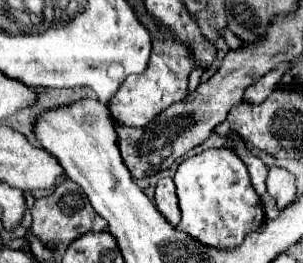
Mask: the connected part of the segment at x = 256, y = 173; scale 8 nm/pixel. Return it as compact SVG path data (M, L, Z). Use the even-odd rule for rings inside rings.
M227 133L225 137L227 137L229 141L233 141L233 143L235 143L231 149L233 149L235 153L239 153L239 157L243 159L243 163L247 165L255 193L257 193L257 195L263 195L263 193L265 193L265 177L267 177L267 165L265 165L265 163L263 163L263 161L261 161L257 155L253 155L253 153L251 153L251 151L245 147L243 139L241 139L237 133Z

